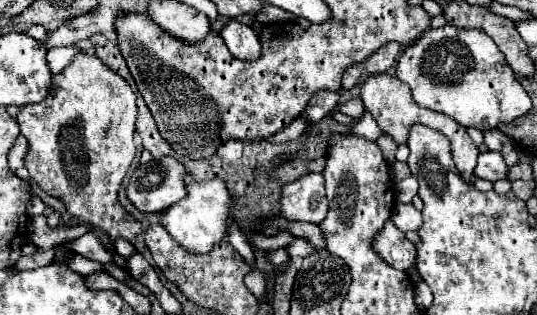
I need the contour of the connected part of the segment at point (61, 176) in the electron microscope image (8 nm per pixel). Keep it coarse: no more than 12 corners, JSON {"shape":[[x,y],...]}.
{"shape":[[78,52],[16,116],[24,166],[98,238],[134,242],[118,202],[136,94]]}

